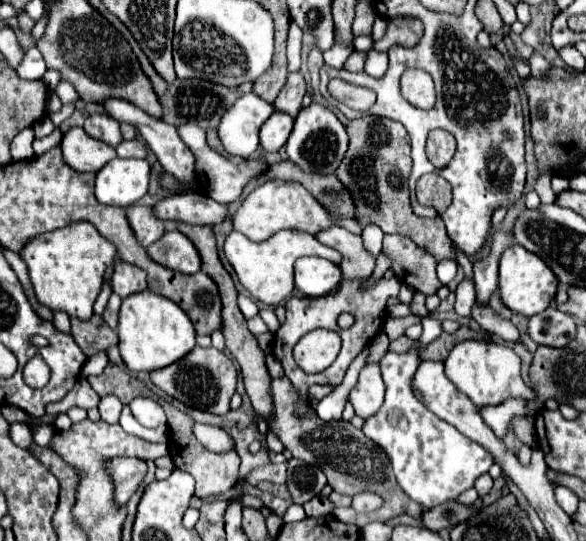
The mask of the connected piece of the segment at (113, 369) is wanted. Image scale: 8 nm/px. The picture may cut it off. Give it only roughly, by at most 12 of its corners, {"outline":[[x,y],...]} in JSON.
{"outline":[[115,364],[87,378],[99,396],[129,404],[135,396],[155,398],[137,378]]}

